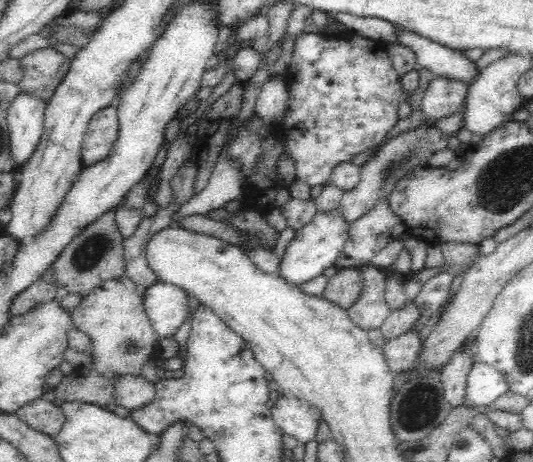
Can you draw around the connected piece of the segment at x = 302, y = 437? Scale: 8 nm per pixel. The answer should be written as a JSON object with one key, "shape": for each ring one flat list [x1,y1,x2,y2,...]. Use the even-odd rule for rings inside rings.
{"shape":[[285,393,270,409,275,424,283,431,283,434,292,436,299,443,308,443,315,438,322,416,307,401]]}

